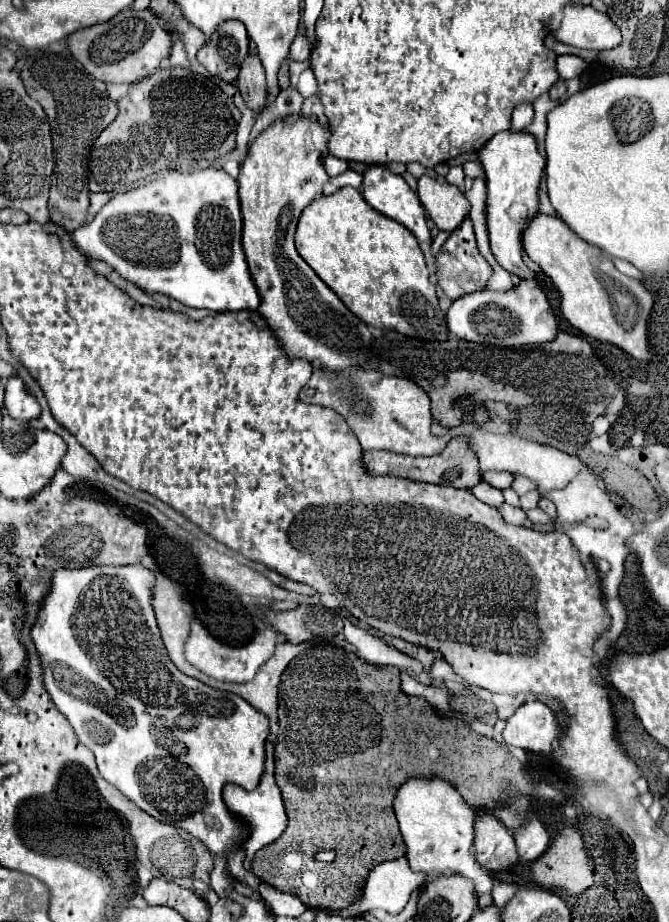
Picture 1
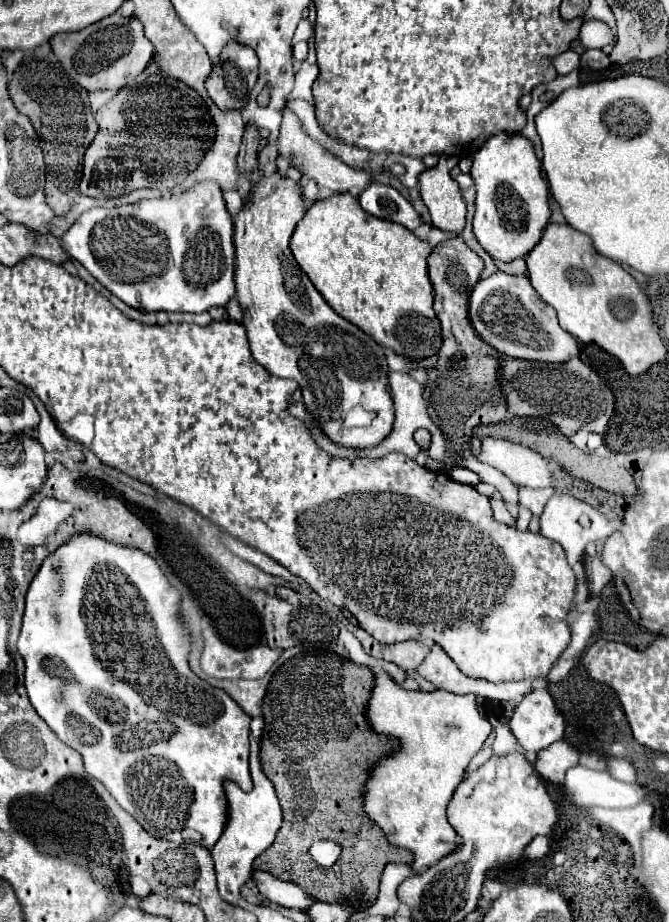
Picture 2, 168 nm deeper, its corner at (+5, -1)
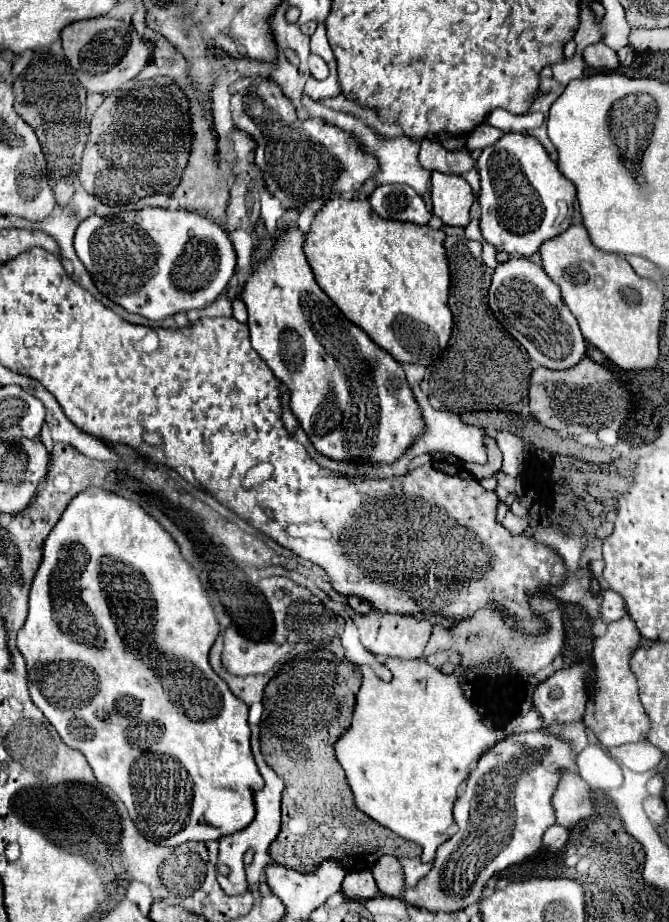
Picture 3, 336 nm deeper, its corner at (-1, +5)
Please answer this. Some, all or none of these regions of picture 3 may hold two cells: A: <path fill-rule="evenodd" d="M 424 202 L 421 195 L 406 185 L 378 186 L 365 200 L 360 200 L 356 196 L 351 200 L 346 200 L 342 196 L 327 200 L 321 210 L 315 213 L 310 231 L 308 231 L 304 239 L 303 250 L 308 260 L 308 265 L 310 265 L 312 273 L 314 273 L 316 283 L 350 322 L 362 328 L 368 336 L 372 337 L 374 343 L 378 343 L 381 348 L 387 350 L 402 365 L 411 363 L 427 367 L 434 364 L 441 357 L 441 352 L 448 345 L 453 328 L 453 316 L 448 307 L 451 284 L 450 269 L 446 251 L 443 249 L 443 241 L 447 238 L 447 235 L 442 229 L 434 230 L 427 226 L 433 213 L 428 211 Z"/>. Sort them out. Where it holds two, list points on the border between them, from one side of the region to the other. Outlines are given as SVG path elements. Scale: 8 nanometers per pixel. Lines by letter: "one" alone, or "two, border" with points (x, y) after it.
A: two, border (367, 199), (371, 208), (385, 219), (426, 225)

